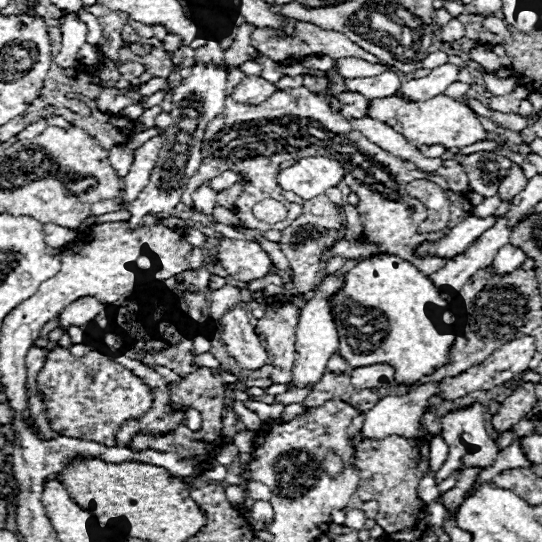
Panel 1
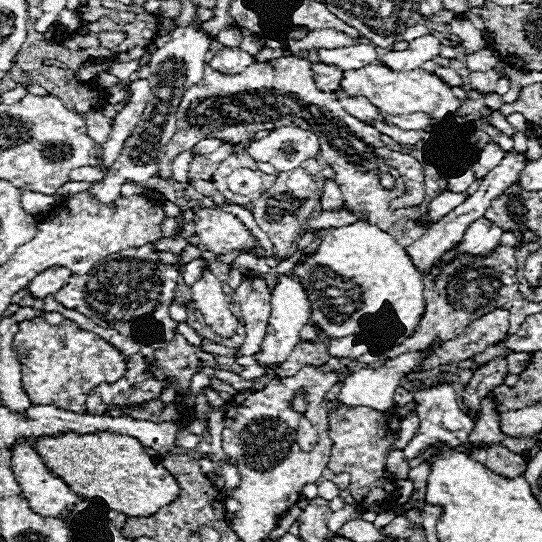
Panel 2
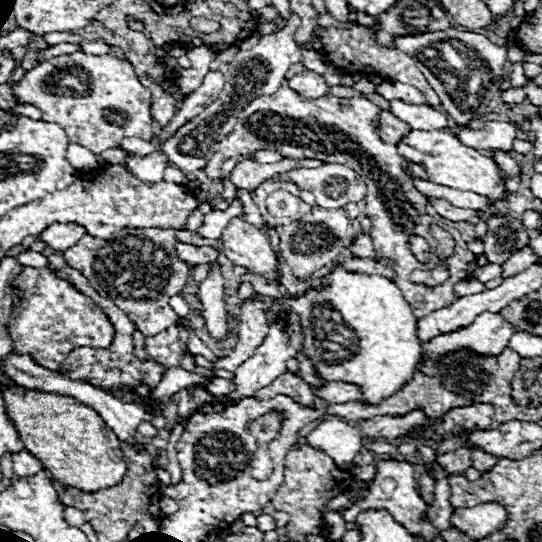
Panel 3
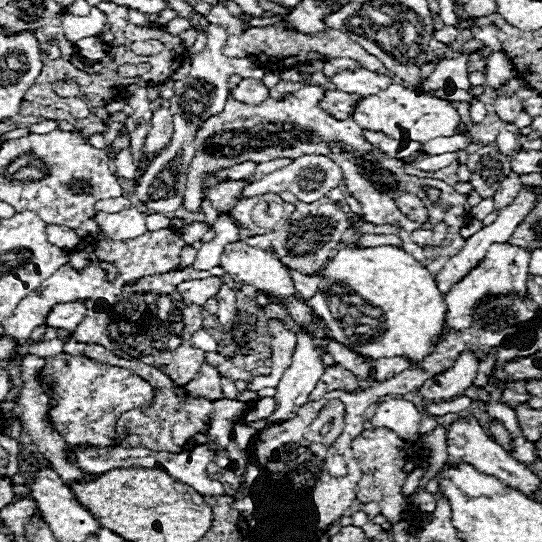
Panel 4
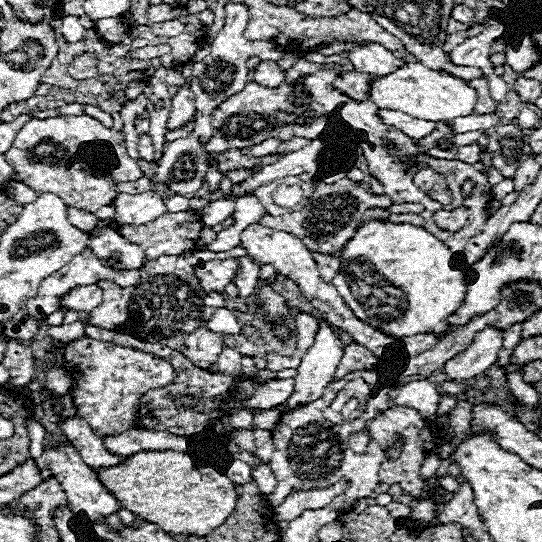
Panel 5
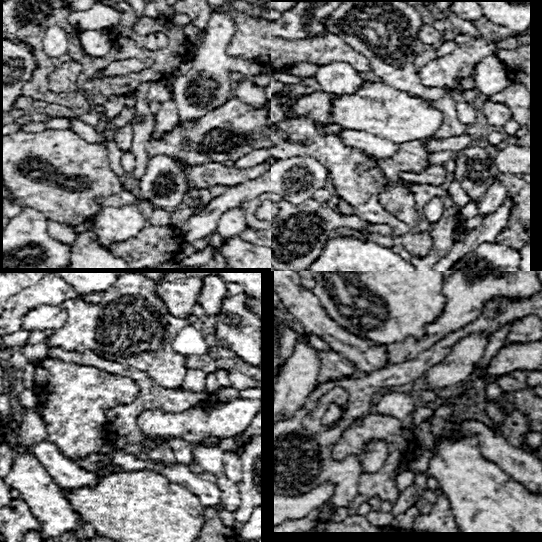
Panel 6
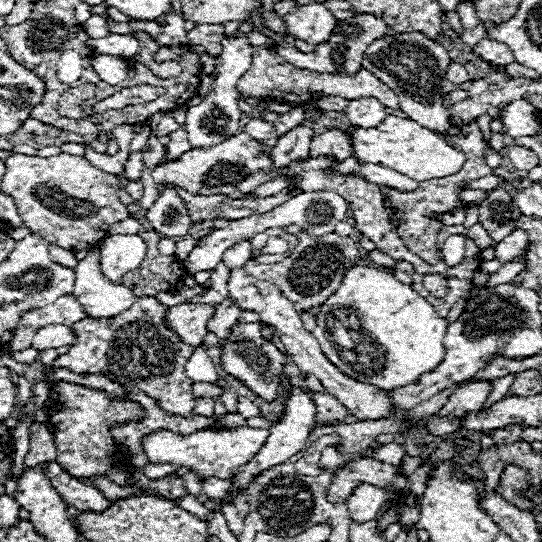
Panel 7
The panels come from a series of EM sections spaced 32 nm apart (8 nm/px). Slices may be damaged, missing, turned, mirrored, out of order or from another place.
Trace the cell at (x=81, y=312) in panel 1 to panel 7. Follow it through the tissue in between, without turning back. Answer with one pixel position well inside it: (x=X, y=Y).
(x=53, y=337)

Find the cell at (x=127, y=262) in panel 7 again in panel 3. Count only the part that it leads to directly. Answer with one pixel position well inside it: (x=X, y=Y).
(x=261, y=71)

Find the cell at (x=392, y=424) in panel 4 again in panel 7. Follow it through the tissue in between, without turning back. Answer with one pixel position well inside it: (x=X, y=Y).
(x=394, y=454)

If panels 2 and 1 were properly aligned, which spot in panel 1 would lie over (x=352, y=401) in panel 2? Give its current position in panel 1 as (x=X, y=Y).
(x=379, y=429)

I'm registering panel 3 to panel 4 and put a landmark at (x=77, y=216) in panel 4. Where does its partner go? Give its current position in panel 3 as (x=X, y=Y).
(x=101, y=144)

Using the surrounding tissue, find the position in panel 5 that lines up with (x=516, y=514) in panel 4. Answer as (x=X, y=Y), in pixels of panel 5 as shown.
(x=539, y=493)

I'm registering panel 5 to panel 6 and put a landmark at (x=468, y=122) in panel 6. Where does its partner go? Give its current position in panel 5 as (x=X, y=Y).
(x=500, y=100)

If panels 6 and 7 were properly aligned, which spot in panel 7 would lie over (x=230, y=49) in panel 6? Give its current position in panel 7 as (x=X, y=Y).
(x=243, y=83)

